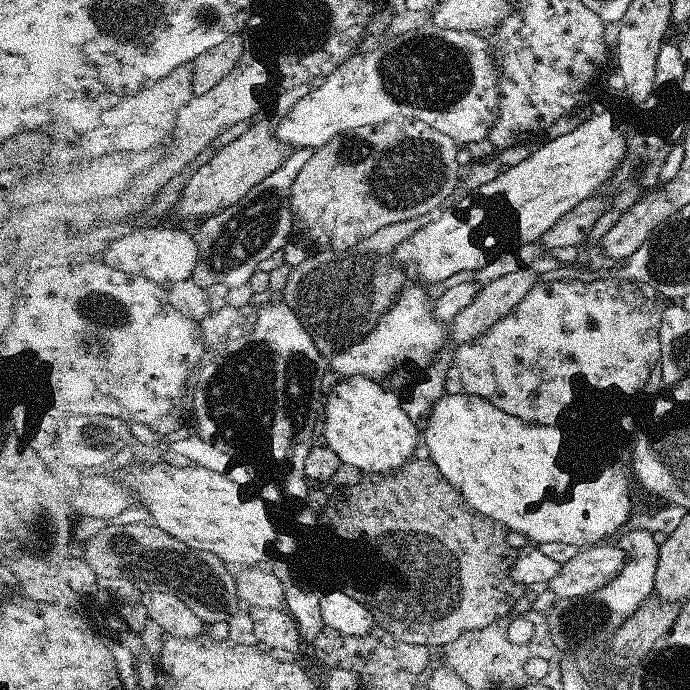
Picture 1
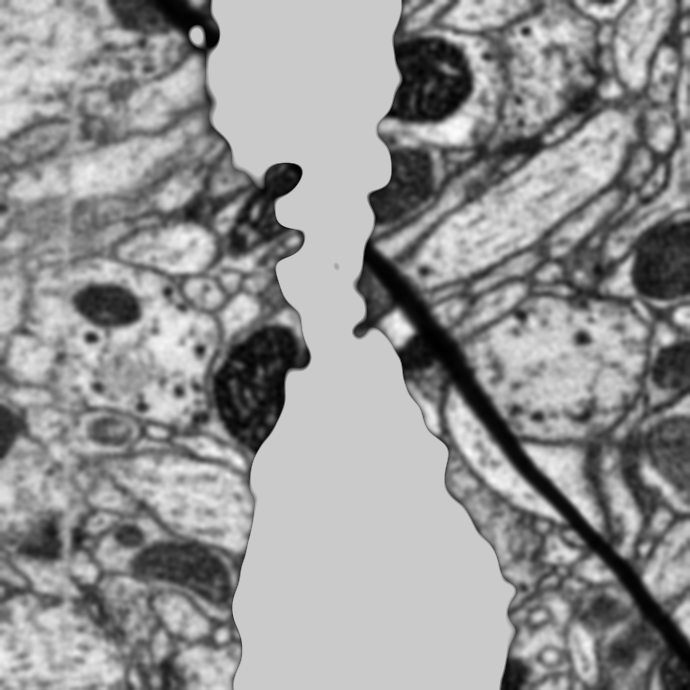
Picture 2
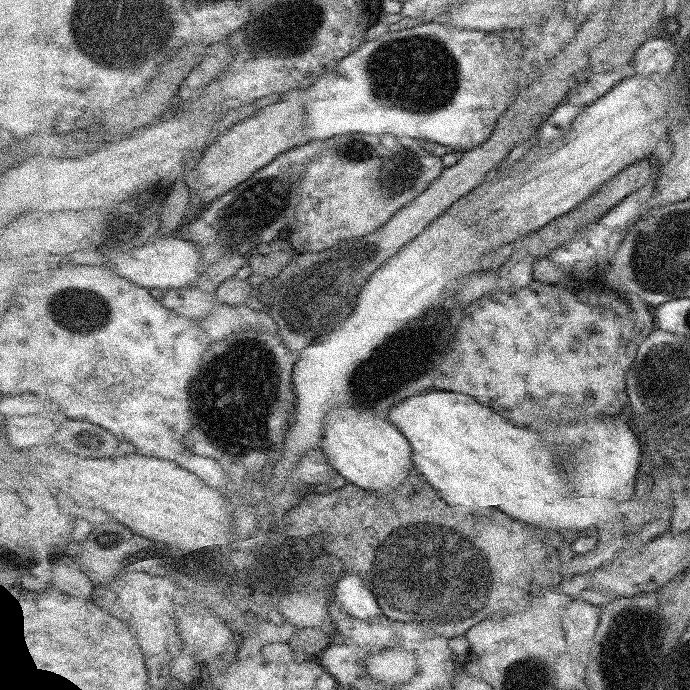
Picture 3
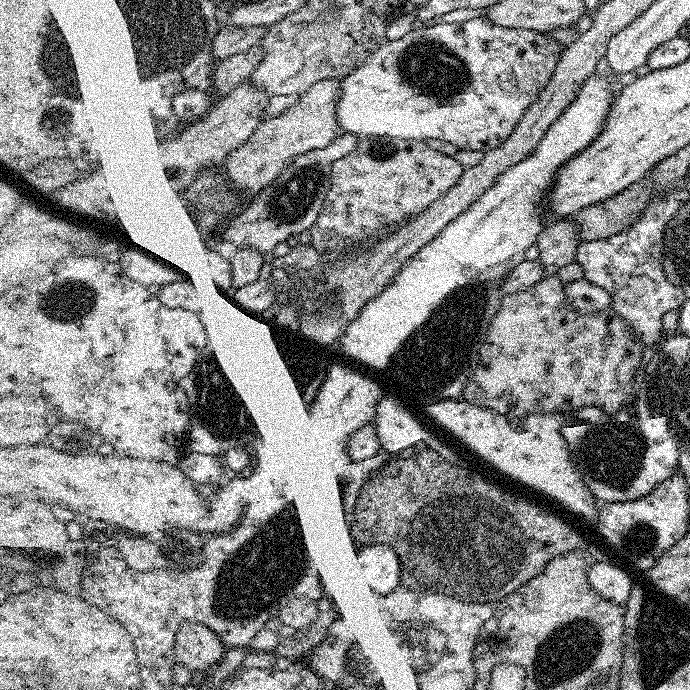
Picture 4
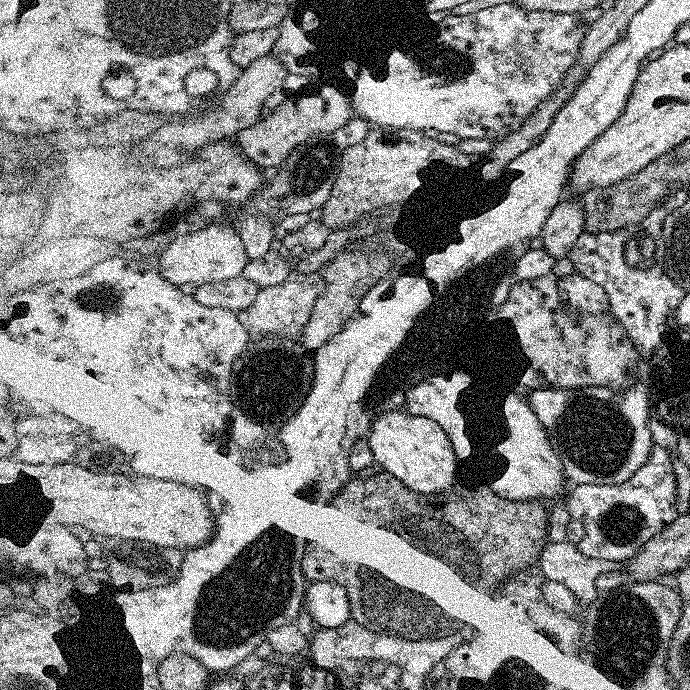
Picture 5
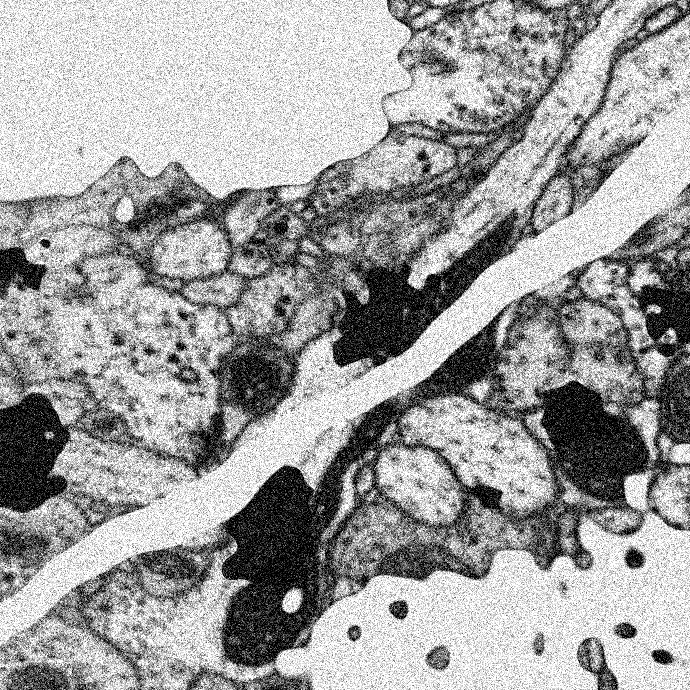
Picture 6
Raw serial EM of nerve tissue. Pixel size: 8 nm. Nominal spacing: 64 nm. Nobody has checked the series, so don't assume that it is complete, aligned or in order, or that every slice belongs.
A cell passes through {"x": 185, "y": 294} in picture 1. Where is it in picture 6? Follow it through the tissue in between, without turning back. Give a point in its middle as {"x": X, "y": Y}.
{"x": 226, "y": 290}

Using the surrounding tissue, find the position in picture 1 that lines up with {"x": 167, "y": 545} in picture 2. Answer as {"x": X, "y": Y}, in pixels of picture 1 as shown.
{"x": 161, "y": 550}

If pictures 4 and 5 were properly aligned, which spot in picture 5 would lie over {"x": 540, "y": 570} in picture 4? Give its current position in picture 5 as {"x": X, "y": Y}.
{"x": 498, "y": 589}

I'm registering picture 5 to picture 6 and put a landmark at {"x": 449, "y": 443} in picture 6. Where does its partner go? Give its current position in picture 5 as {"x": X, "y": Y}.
{"x": 451, "y": 417}

